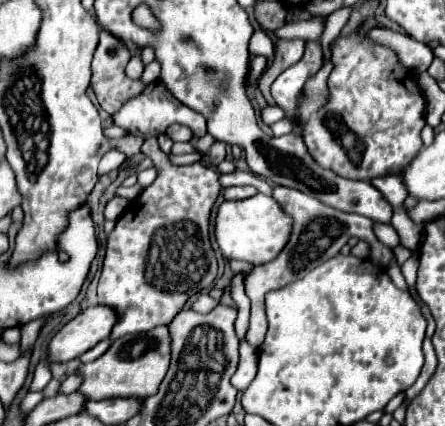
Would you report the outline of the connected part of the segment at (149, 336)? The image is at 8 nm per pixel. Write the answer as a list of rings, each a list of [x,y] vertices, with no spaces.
[[[156,327],[144,335],[126,335],[116,339],[110,349],[96,361],[80,365],[76,373],[82,377],[80,393],[90,401],[100,401],[108,397],[140,397],[146,399],[158,391],[170,363],[170,335],[168,327]]]

